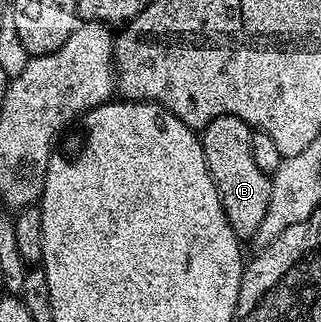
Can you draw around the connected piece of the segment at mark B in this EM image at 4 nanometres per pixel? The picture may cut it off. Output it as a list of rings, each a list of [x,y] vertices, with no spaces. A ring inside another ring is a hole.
[[[218,115],[218,119],[211,121],[199,134],[202,151],[206,155],[206,167],[214,179],[216,189],[220,192],[220,202],[226,211],[226,219],[230,223],[234,235],[241,239],[251,239],[258,231],[258,227],[262,227],[266,207],[270,207],[270,191],[272,190],[271,176],[266,169],[264,173],[263,167],[256,162],[256,153],[252,150],[252,136],[254,136],[252,126],[234,115]]]

